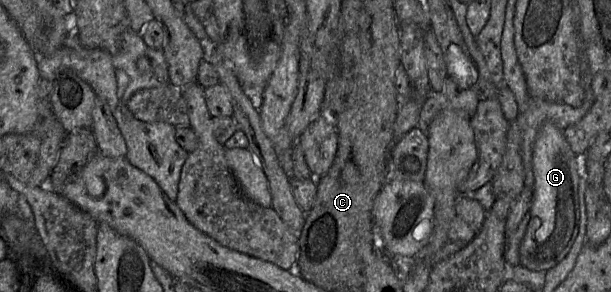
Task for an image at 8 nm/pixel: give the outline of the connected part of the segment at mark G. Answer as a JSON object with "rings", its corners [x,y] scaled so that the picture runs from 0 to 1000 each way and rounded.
{"rings":[[[902,418],[887,428],[872,507],[874,637],[867,757],[849,842],[849,904],[895,928],[935,853],[949,764],[948,637],[954,634],[951,541],[935,510],[923,449]]]}

